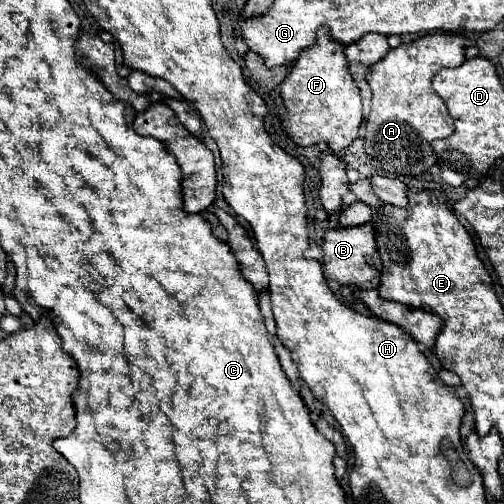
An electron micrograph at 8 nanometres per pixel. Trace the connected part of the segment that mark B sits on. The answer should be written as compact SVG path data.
M351 227L351 229L329 229L323 235L321 241L323 249L323 275L325 279L337 281L341 285L357 285L363 289L377 289L379 287L379 269L371 267L365 259L365 255L371 255L375 251L375 239L373 239L373 227Z

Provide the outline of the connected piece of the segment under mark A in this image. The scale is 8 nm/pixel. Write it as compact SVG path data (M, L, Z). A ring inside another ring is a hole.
M425 35L417 41L409 41L395 49L389 49L389 53L381 61L369 67L367 83L371 85L371 91L373 91L373 103L371 103L369 121L365 123L365 151L369 157L381 163L381 169L385 173L413 177L413 175L421 175L429 171L429 167L437 163L437 155L431 149L431 141L449 137L455 131L455 125L447 111L447 105L435 93L431 81L439 69L457 67L463 61L465 61L465 37L461 35Z

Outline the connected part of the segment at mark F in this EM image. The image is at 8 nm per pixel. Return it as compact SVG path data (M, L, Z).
M321 31L317 47L303 51L297 63L291 65L287 79L281 83L281 97L287 109L287 113L281 117L281 129L297 145L307 147L325 143L325 149L341 151L355 141L363 123L359 89L349 75L343 47L337 47L337 43L329 39L327 31Z

